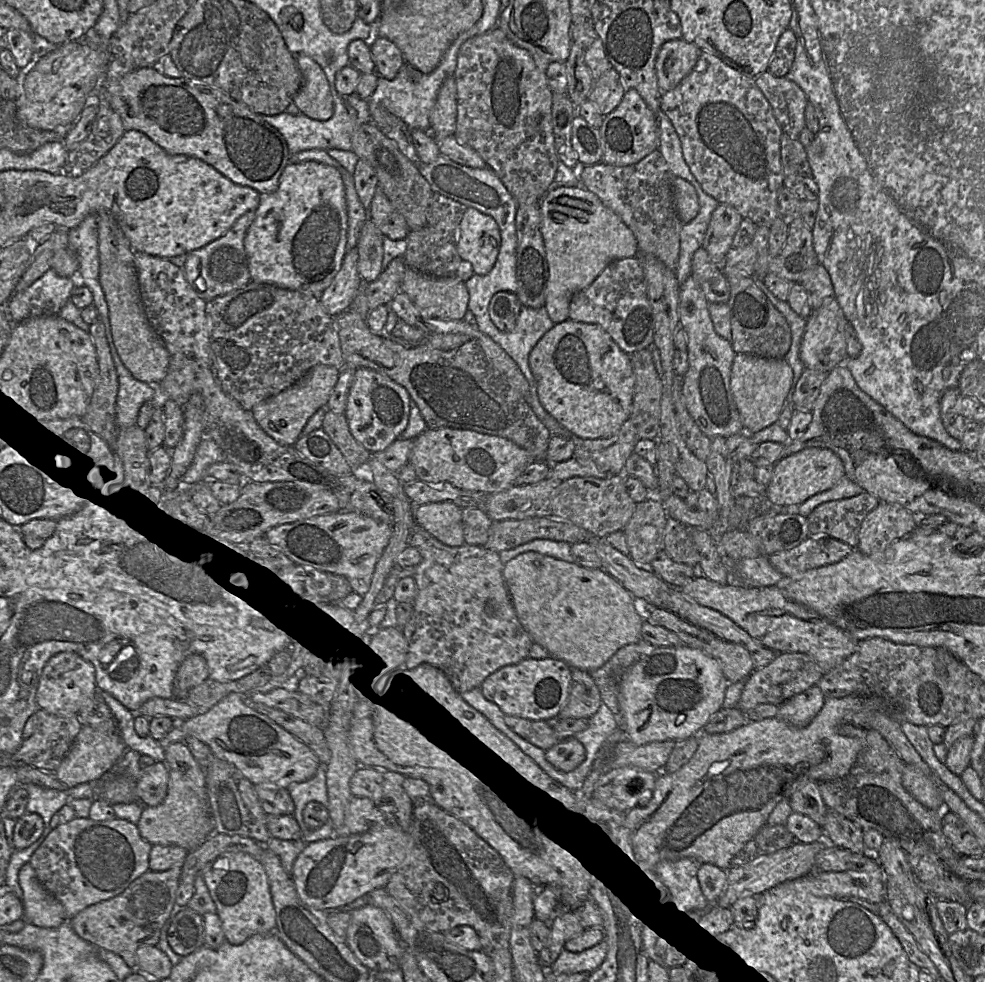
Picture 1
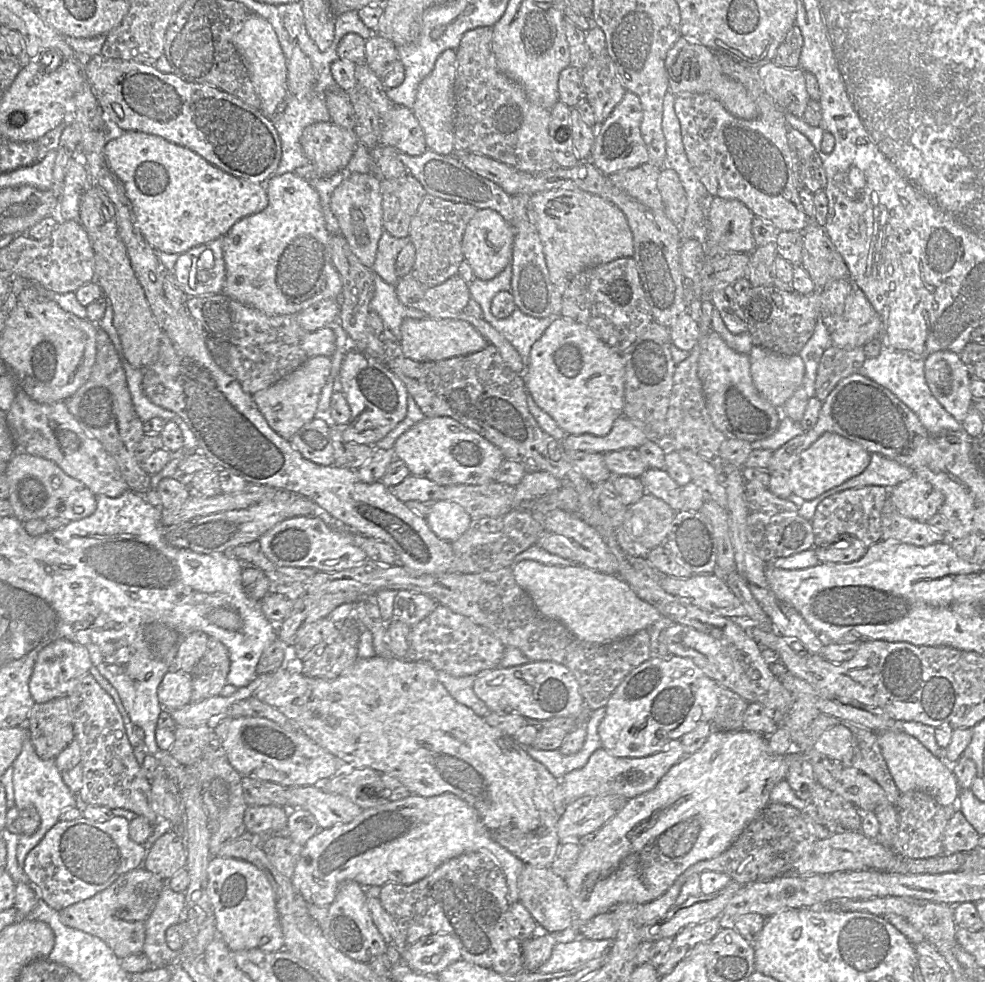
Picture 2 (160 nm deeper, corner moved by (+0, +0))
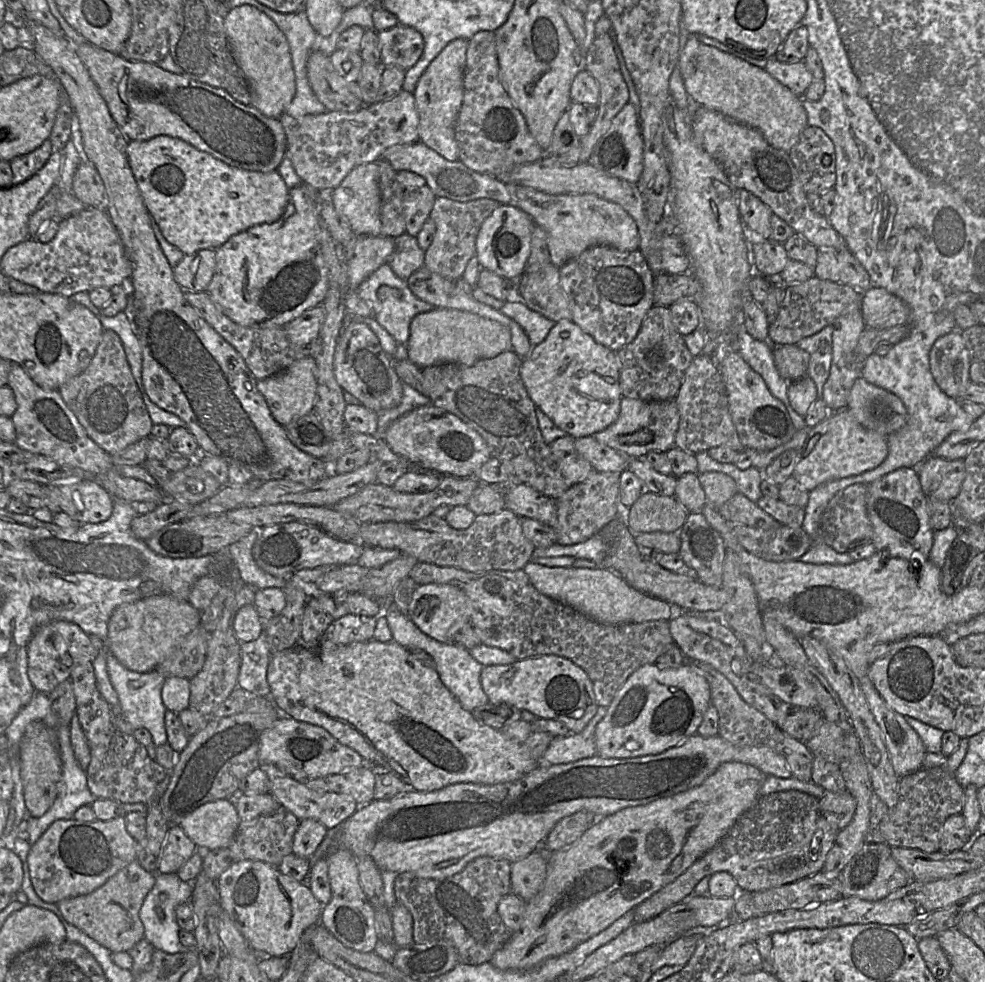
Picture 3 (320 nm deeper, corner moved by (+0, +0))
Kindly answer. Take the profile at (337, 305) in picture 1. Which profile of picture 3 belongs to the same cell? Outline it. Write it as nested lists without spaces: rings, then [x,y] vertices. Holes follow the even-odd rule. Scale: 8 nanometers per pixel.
[[[322,305],[305,310],[300,316],[286,323],[283,328],[288,340],[295,347],[308,347],[318,335],[324,321]]]

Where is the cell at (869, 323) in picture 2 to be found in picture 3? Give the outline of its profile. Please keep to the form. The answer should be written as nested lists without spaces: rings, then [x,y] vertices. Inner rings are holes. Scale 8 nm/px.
[[[871,286],[862,292],[861,314],[866,327],[886,329],[906,324],[910,310],[899,297],[882,287]]]

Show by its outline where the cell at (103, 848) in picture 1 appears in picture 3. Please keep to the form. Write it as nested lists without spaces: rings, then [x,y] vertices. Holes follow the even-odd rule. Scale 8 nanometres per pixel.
[[[125,816],[108,821],[60,819],[30,846],[29,874],[37,895],[47,903],[86,895],[137,859],[138,841],[126,830]]]

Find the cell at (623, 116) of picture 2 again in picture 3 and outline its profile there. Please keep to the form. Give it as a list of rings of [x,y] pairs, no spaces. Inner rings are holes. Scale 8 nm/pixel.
[[[630,102],[612,119],[609,129],[597,142],[589,163],[609,175],[637,184],[643,170],[643,138],[637,110]]]

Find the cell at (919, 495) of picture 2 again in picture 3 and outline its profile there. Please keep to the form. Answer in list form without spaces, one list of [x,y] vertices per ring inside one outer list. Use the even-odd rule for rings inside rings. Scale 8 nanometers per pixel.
[[[929,456],[917,468],[921,488],[927,498],[952,502],[965,477],[964,459],[948,460]]]

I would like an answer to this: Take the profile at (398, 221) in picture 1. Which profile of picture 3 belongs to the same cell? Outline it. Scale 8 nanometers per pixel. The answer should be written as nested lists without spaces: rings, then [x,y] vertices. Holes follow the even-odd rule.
[[[424,185],[406,188],[403,192],[402,206],[406,222],[406,233],[416,237],[433,208],[436,195]]]

